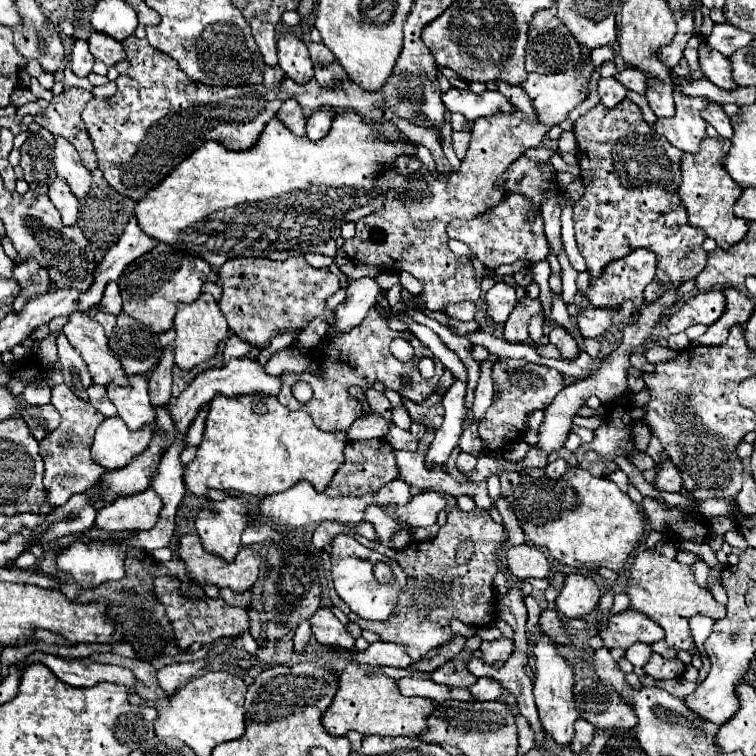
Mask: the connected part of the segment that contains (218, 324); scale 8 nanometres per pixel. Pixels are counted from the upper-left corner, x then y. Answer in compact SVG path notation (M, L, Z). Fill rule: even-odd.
M201 294L191 304L179 304L173 324L175 324L175 330L177 330L175 364L185 372L199 366L199 364L203 364L203 362L207 362L207 360L211 360L217 354L217 348L219 348L221 340L229 338L227 320L221 314L221 310L219 310L217 302L213 300L213 296L209 296L209 294Z

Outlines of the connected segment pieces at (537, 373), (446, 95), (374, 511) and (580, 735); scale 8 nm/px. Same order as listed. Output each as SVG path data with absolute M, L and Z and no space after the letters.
M499 358L493 366L493 380L495 380L495 388L501 388L501 396L493 400L491 408L481 420L479 436L485 448L503 450L513 438L519 438L519 434L525 428L527 416L535 410L547 408L551 400L563 390L563 374L541 364L531 364L527 360Z
M449 88L441 94L441 100L445 104L447 112L459 112L467 120L477 120L481 116L493 116L493 112L511 112L511 104L505 96L501 96L497 90L485 90L483 94L473 94L471 90L459 90Z
M371 506L371 508L365 510L365 520L373 524L375 534L377 534L377 542L379 542L381 546L387 546L387 548L391 548L391 538L393 538L397 532L403 530L403 526L401 526L395 518L391 518L387 512L383 512L383 510L377 508L377 506Z
M579 718L579 720L575 722L575 738L573 738L573 742L571 742L571 744L573 744L573 752L581 752L581 750L591 742L593 732L595 732L595 726L589 724L587 720Z

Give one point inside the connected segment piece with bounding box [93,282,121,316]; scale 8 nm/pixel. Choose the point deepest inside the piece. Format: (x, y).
(111, 302)

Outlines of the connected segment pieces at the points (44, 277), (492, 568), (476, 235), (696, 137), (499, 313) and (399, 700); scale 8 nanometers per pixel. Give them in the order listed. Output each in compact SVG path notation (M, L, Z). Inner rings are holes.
M35 258L21 260L21 264L17 264L13 268L13 276L21 284L21 292L19 292L17 300L13 302L13 308L17 312L21 312L25 308L27 300L41 296L49 290L49 274L45 268L39 266L39 262Z
M455 508L447 514L447 524L443 528L439 528L439 532L433 540L411 542L407 548L401 548L397 552L387 550L387 548L381 550L391 560L395 560L409 578L409 584L403 592L405 600L397 602L397 606L393 608L393 616L385 622L369 622L369 620L359 618L355 613L349 612L349 607L345 602L341 602L337 598L331 578L329 548L331 548L333 536L341 533L351 534L351 529L345 524L337 524L337 522L321 522L313 532L313 544L320 552L325 576L330 583L330 599L333 600L335 606L339 606L343 610L351 621L357 622L361 629L377 632L385 642L395 642L395 644L405 646L413 660L425 658L425 654L429 650L439 648L453 638L453 632L449 628L451 620L461 620L461 622L473 624L473 626L487 626L489 622L495 620L493 578L497 574L497 564L495 564L493 554L503 540L503 526L499 522L495 522L489 512L479 510L479 508L475 508L473 512L463 512L463 510ZM463 540L473 540L473 544L477 544L477 556L467 564L457 564L455 550L457 550L459 542L463 542Z
M521 194L505 196L499 206L487 210L485 214L473 220L451 220L447 226L447 234L449 238L465 242L473 250L473 254L491 270L495 270L501 264L513 264L517 260L537 264L545 260L549 254L549 246L543 234L541 212L535 210L531 202L525 202L525 196Z
M675 92L673 96L675 96L677 114L673 118L657 120L653 128L657 134L665 136L675 148L695 154L707 128L707 124L701 120L699 114L701 114L701 108L709 102L681 96L681 92Z
M499 280L489 292L485 292L485 302L487 302L487 316L495 324L505 324L511 310L515 308L515 288Z
M347 664L345 670L339 672L339 690L333 704L327 708L323 724L327 732L337 736L347 736L347 732L357 730L363 736L421 736L427 728L427 718L435 712L437 704L427 698L405 698L395 680L385 676L383 672L369 672L359 664Z

